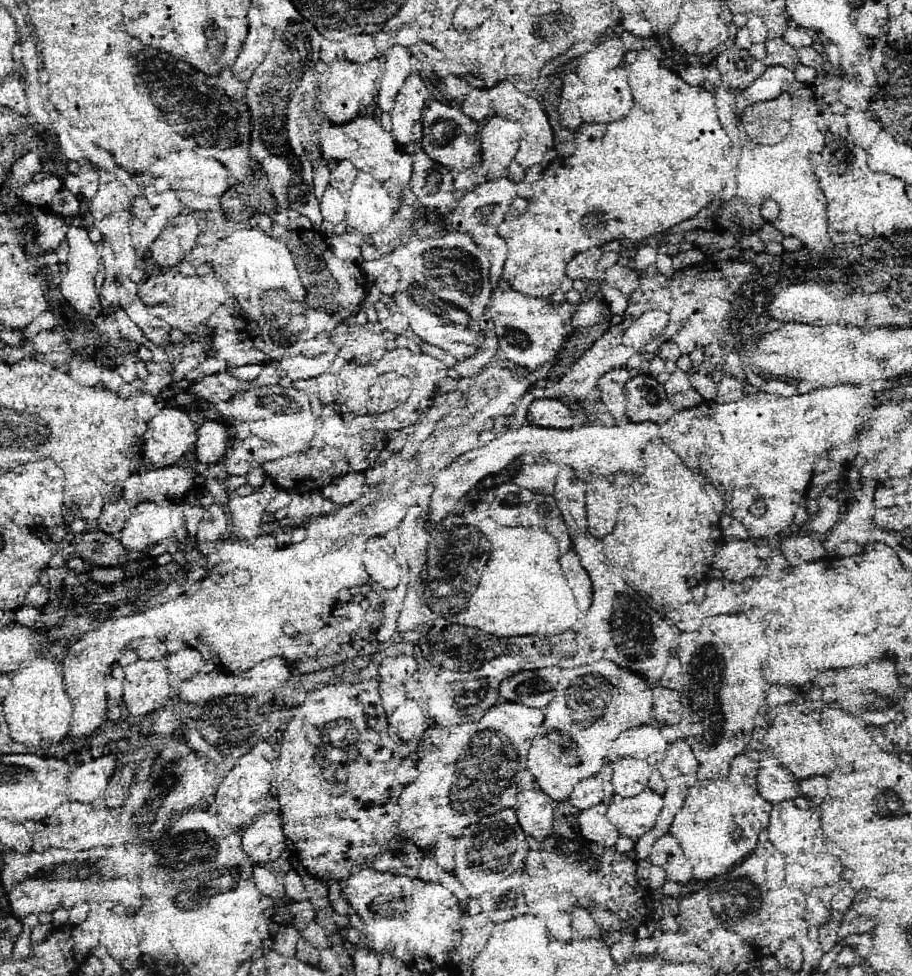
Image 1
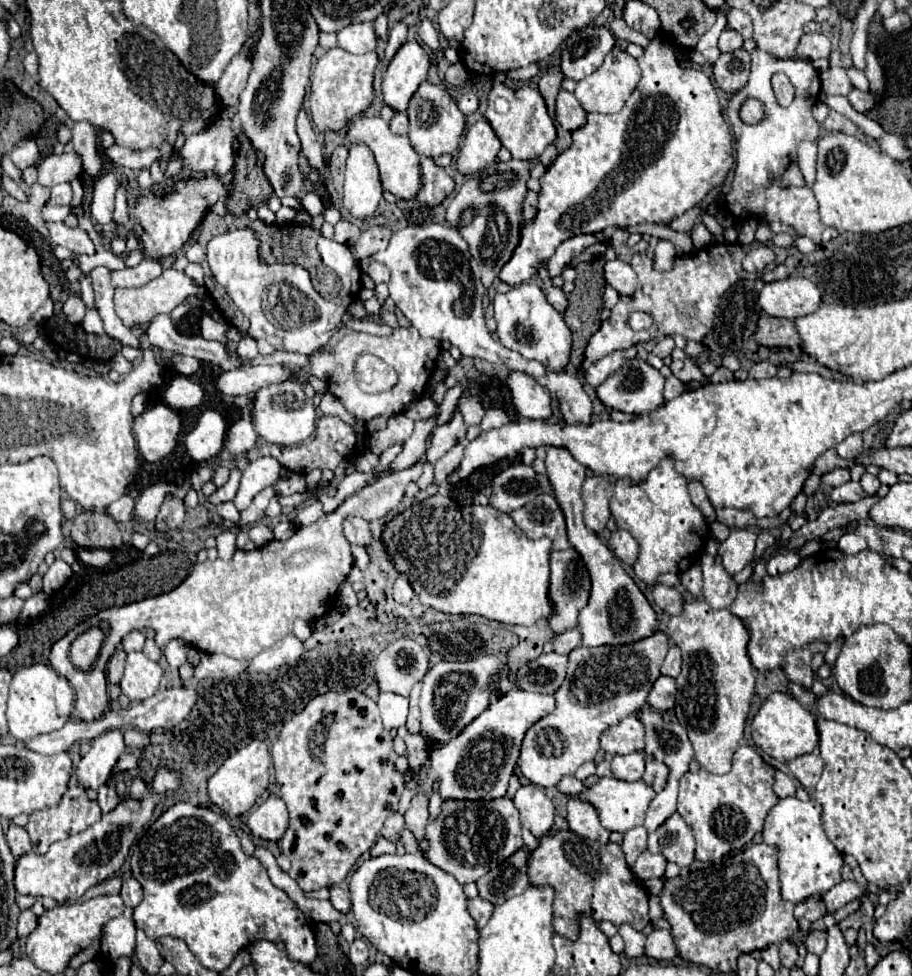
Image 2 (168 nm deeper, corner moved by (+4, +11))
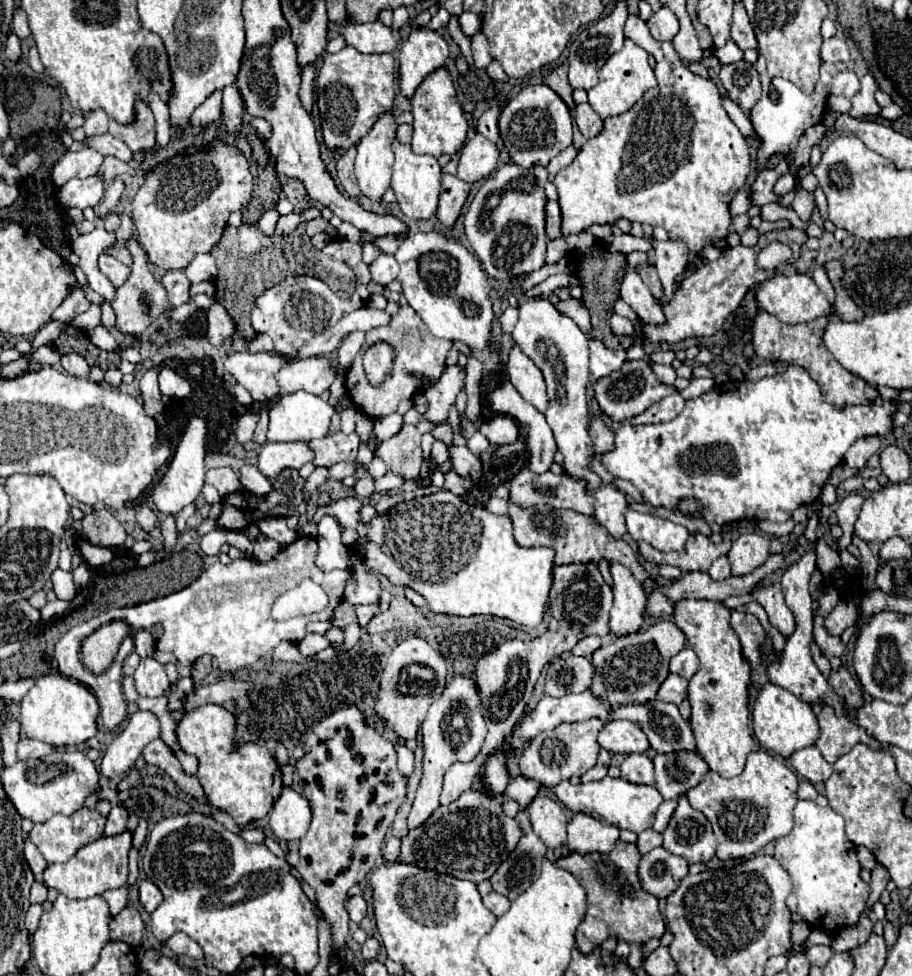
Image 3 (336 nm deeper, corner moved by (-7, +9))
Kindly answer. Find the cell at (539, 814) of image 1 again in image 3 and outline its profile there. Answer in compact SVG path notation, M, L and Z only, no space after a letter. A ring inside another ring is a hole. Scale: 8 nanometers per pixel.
M539 794L527 808L533 832L547 848L559 848L567 842L567 816L559 802L547 794Z

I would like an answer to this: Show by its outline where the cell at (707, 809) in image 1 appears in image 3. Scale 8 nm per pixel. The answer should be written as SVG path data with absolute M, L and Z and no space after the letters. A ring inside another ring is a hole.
M765 750L751 752L745 770L735 778L721 778L717 772L709 772L701 784L687 792L687 798L695 810L701 810L717 836L717 858L735 860L753 856L769 842L789 834L793 830L793 808L797 804L797 776L785 766L784 759L771 756Z

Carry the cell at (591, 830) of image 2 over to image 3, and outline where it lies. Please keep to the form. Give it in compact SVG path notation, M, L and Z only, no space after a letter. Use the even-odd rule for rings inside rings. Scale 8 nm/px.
M575 814L573 820L569 822L567 832L569 832L567 848L579 854L591 852L609 854L619 840L617 826L605 826L589 814Z

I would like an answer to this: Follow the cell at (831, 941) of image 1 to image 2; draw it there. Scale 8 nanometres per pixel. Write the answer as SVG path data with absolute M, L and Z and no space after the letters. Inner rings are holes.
M812 930L810 936L806 938L806 948L808 952L814 952L820 956L826 948L826 930Z

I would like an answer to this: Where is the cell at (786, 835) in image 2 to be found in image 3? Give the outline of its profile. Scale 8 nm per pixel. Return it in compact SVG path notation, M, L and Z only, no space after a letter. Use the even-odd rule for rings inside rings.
M799 800L795 806L795 828L789 836L775 840L775 858L793 882L793 892L787 898L791 912L799 914L811 926L819 922L825 932L835 932L841 926L855 926L859 922L871 888L859 876L861 864L855 846L845 836L845 820L833 808Z

